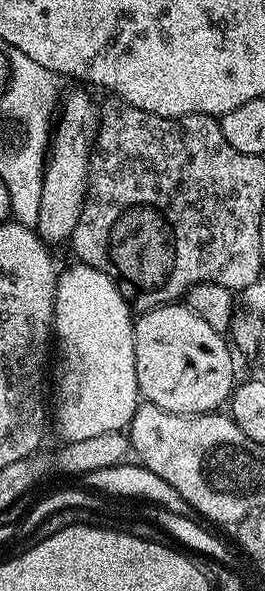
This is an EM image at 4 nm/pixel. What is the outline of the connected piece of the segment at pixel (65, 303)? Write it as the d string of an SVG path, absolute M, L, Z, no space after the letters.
M79 260L73 263L59 271L54 300L54 338L58 346L60 342L60 383L56 386L54 422L56 418L64 442L90 440L90 436L102 432L124 430L142 401L134 368L134 311L129 299L122 296L106 272L98 272L98 268Z

